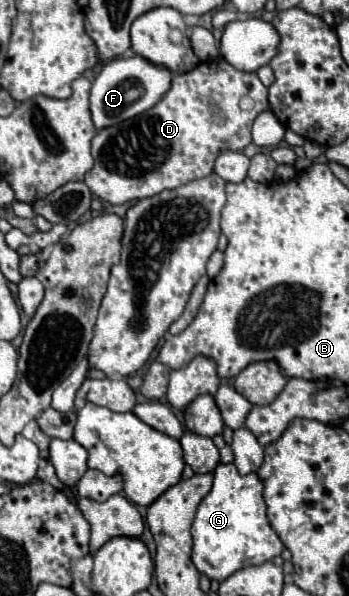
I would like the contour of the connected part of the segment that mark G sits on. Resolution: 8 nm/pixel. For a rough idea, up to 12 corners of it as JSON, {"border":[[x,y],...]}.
{"border":[[219,464],[193,520],[211,580],[279,556],[263,482]]}

